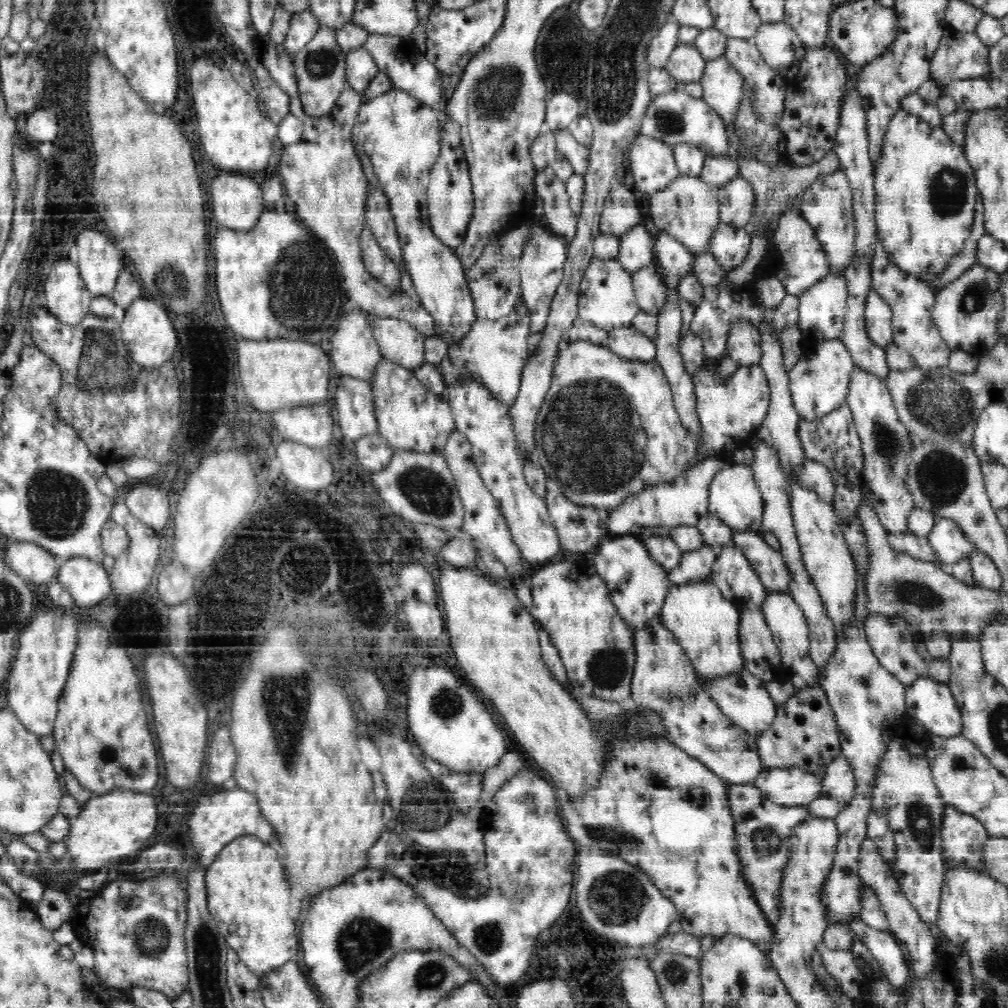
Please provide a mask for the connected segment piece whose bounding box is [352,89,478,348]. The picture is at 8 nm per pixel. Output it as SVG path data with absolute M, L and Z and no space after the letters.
M392 89L390 92L376 98L368 104L362 104L353 126L352 140L355 147L360 148L372 163L380 188L388 197L388 207L396 223L400 239L402 272L408 272L413 282L414 290L420 297L421 305L432 315L435 323L443 331L443 339L449 348L458 344L474 325L478 318L473 305L471 290L468 286L466 270L455 249L446 246L433 232L427 209L427 186L429 173L440 154L440 128L436 114L432 108L420 103L406 92Z

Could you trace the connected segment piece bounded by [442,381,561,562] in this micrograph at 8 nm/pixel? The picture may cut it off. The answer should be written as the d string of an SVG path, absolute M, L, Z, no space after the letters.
M476 381L452 385L442 396L450 403L455 429L462 432L472 444L473 461L479 475L493 494L522 557L528 562L551 560L561 550L560 537L552 524L545 498L537 497L526 483L509 406L496 401L496 397L492 397L492 393L484 385L476 384Z

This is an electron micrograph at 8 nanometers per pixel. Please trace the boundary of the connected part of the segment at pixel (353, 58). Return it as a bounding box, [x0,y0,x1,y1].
[346,47,378,95]

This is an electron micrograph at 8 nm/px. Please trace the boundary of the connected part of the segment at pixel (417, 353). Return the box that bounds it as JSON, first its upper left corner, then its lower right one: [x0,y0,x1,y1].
[372,318,425,371]

